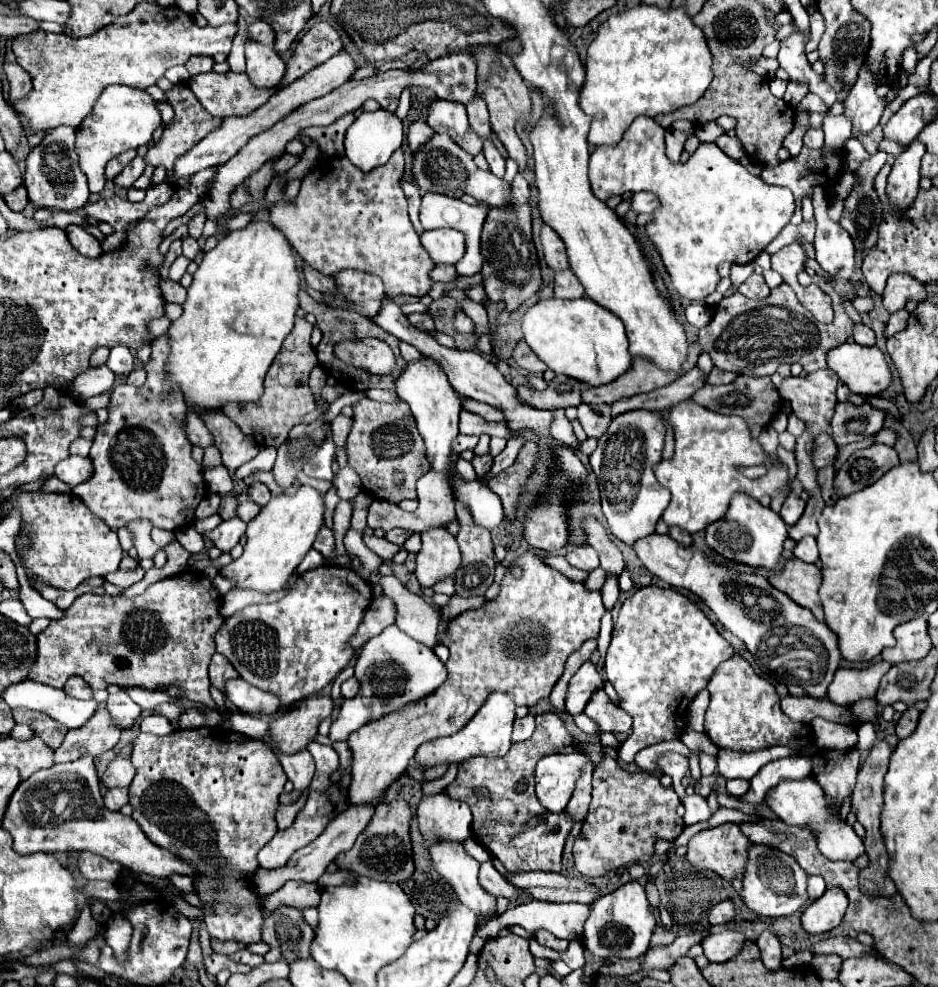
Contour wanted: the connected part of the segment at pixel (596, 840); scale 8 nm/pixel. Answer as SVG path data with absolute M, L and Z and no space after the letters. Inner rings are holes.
M603 755L593 771L593 801L573 845L575 867L585 877L601 877L627 863L649 863L657 841L673 841L681 835L683 819L675 813L680 803L673 787L665 789L659 783L659 775L627 773L615 757Z

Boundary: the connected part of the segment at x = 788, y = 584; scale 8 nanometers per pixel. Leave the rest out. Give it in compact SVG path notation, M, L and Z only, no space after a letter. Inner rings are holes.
M789 559L779 573L769 575L767 579L773 587L789 595L801 607L813 611L813 615L823 621L823 607L817 595L821 585L821 571L817 565L803 563L799 559Z

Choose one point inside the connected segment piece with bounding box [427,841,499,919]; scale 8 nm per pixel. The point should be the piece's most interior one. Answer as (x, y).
(460, 870)

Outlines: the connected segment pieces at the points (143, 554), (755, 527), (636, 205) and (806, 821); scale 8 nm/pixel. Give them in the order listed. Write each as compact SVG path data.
M135 519L125 525L133 535L133 547L139 553L139 559L153 558L153 555L161 548L155 548L151 540L152 523L147 519Z
M735 493L735 497L729 501L729 509L723 519L711 523L705 533L707 545L723 557L747 563L751 567L773 569L779 563L783 541L787 539L787 525L771 507L761 505L757 499L745 493Z
M647 191L635 193L631 201L633 201L631 209L633 209L635 213L647 213L647 215L651 215L651 213L659 207L659 199L657 199L657 195L655 195L655 193L647 193Z
M805 777L805 779L799 779L799 781L789 781L789 779L779 781L777 787L767 791L765 803L787 825L809 827L811 833L815 833L819 853L825 855L827 859L831 859L831 861L855 861L863 853L861 837L827 803L827 795L823 791L823 787L813 777Z

